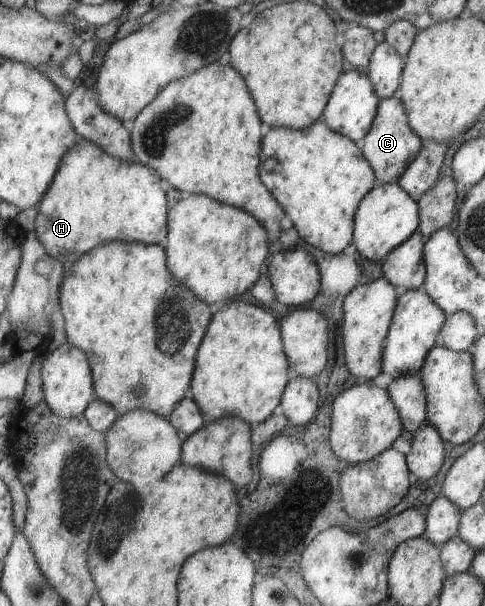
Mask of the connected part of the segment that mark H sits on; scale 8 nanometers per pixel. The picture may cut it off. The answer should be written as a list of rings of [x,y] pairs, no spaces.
[[[82,138],[75,142],[59,160],[58,168],[47,191],[38,204],[34,219],[36,239],[49,256],[60,261],[64,267],[96,245],[110,241],[143,241],[156,244],[167,235],[167,199],[161,187],[159,174],[139,162],[117,160],[108,156],[96,143]]]

